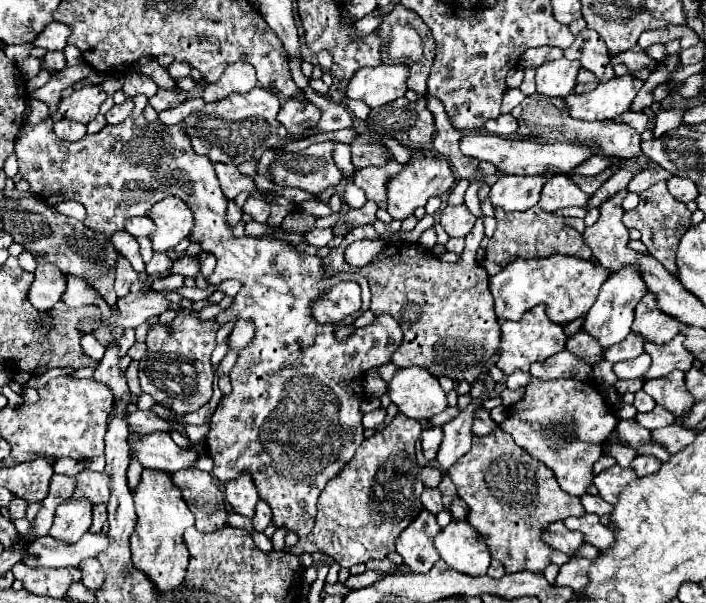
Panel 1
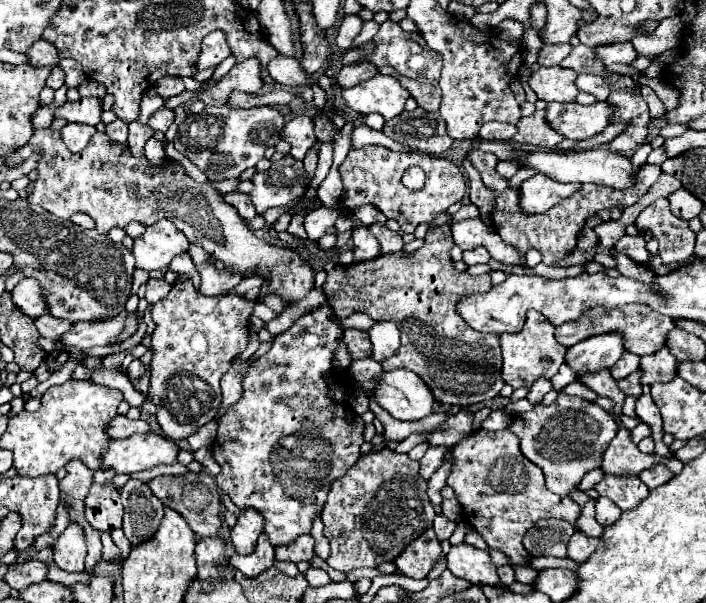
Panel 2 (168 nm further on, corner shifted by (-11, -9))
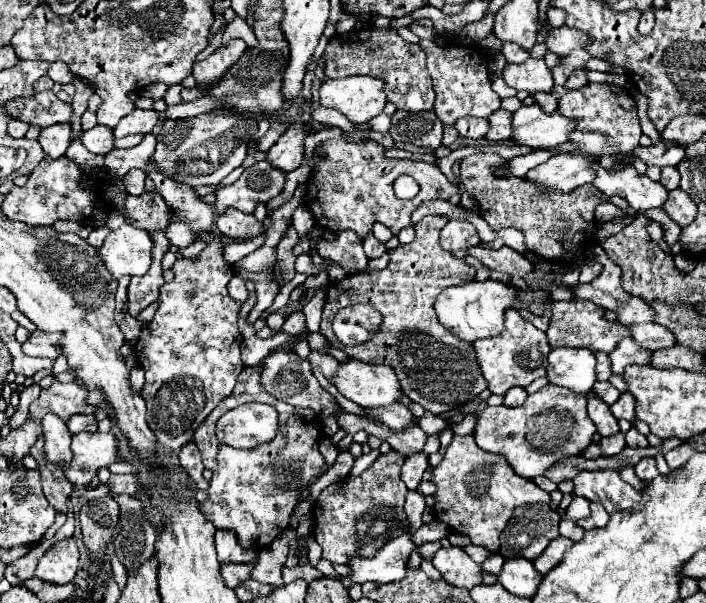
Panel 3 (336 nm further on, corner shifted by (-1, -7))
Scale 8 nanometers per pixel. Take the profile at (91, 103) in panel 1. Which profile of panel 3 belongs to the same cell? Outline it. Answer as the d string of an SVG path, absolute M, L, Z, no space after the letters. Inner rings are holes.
M52 90L48 92L36 92L30 98L20 98L20 102L10 102L8 114L12 118L24 120L28 124L36 124L40 128L58 124L58 122L70 122L72 118L72 104L62 102Z

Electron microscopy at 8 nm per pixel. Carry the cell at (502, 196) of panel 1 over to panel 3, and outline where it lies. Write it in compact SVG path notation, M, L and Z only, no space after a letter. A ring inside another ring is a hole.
M554 154L544 164L532 168L526 180L548 192L572 192L574 188L594 180L594 170L590 170L590 160L596 156L582 154Z

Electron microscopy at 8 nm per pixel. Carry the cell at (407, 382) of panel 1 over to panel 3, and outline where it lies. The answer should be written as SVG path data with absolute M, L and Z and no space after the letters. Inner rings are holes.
M360 360L342 362L332 384L362 408L380 408L400 402L402 386L392 366L366 364Z

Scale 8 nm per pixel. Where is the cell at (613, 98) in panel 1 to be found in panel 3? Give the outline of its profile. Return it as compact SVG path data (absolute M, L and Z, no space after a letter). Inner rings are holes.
M538 104L522 106L512 116L514 122L514 140L516 144L538 148L554 148L568 142L570 134L576 128L574 118L566 118L558 110L548 114Z

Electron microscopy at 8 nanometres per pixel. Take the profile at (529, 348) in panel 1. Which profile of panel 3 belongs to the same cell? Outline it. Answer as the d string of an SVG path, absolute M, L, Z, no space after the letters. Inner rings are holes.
M514 308L506 310L506 328L502 334L494 336L494 338L482 338L474 342L476 354L478 354L478 362L482 366L482 374L488 382L488 390L492 394L506 394L510 388L514 386L528 386L532 384L536 378L546 376L546 364L538 364L536 368L530 368L528 364L524 364L522 352L528 348L538 348L544 356L550 352L550 344L546 342L546 334L542 330L538 330L532 322L524 320L522 314Z

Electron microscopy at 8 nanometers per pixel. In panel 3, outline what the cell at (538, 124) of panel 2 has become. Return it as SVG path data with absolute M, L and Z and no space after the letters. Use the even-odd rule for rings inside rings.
M498 110L490 120L490 134L486 134L492 142L510 142L512 140L512 114L506 110Z

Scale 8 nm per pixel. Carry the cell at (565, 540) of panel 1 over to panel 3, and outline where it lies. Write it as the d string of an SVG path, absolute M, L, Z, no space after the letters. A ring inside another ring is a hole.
M520 506L500 534L500 554L504 558L534 560L554 538L560 536L558 522L560 516L550 506Z

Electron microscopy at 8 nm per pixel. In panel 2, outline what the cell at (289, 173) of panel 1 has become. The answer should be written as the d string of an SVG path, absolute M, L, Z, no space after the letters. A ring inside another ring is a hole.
M284 156L274 162L266 172L256 172L252 176L254 190L248 194L256 212L262 214L274 206L286 206L296 200L304 190L304 166L292 156Z

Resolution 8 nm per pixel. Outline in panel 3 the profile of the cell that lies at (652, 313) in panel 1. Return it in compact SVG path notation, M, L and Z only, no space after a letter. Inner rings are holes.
M568 300L568 302L554 302L552 304L552 318L548 324L548 342L552 348L558 346L586 346L590 350L612 352L620 340L630 336L630 326L620 322L610 322L604 318L604 308L596 306L590 300Z

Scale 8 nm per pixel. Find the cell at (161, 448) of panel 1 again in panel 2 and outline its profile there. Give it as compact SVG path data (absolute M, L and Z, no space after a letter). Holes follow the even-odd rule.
M148 432L124 440L110 440L108 452L100 456L100 470L114 470L116 474L132 474L154 468L158 464L176 464L178 448L174 442Z

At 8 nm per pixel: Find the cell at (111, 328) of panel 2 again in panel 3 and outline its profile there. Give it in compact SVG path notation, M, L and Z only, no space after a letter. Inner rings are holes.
M34 330L28 338L28 342L22 344L22 350L26 356L46 356L46 358L54 360L62 352L60 340L62 340L62 334Z

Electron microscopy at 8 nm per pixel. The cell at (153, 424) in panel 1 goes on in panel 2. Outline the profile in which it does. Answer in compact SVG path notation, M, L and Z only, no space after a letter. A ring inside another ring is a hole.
M114 416L104 432L108 432L110 438L128 438L136 432L150 432L150 426L144 420L128 420L126 416Z

